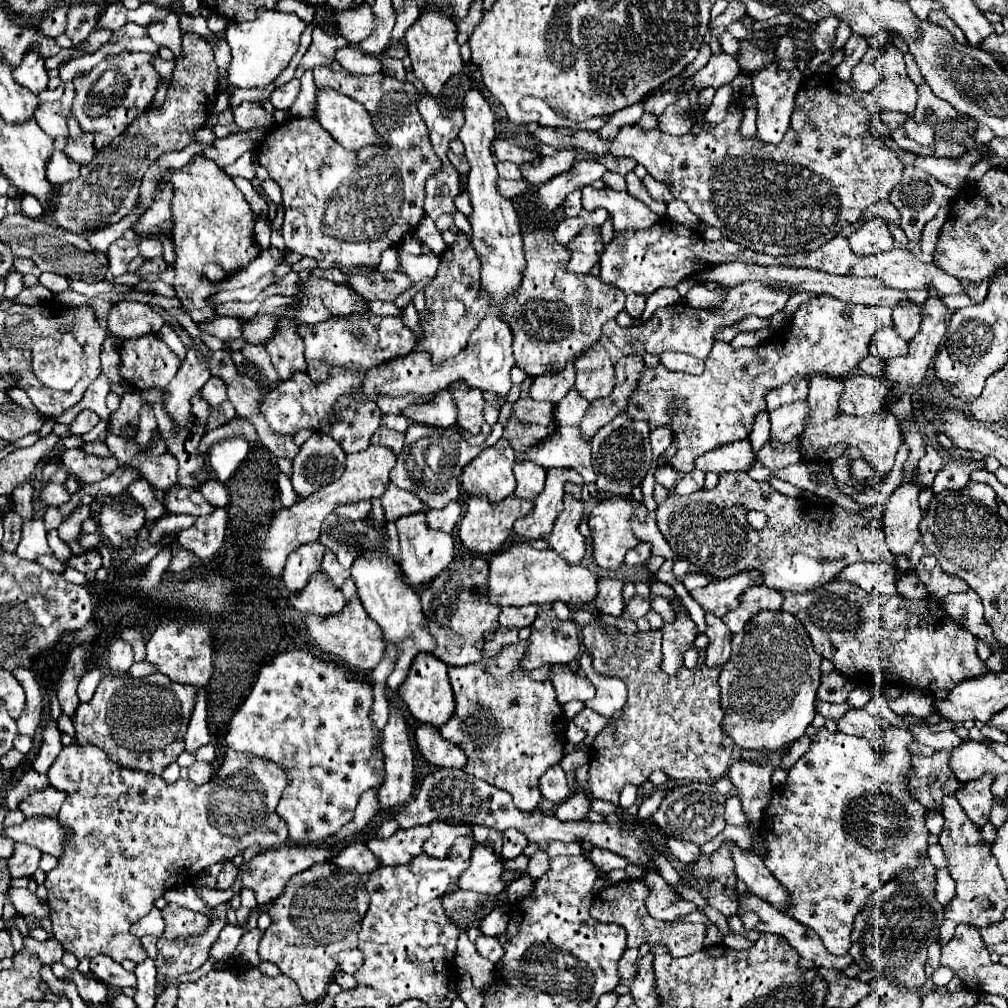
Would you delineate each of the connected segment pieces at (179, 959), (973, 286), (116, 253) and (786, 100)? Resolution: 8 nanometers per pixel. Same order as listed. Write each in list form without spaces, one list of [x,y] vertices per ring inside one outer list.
[[[223,902],[215,906],[213,908],[215,918],[211,918],[209,930],[205,934],[199,934],[197,938],[185,938],[185,942],[169,942],[165,940],[165,936],[161,936],[157,942],[159,954],[155,958],[157,980],[173,982],[177,976],[185,972],[193,972],[201,964],[205,964],[209,958],[211,944],[217,942],[219,932],[227,926],[229,908],[231,908],[231,902]]]
[[[983,280],[983,282],[971,282],[971,284],[965,284],[965,292],[967,292],[967,296],[969,296],[975,304],[981,304],[981,302],[985,300],[987,286],[989,286],[989,280]]]
[[[119,238],[115,240],[109,250],[107,250],[107,260],[109,260],[109,270],[105,274],[105,282],[113,282],[113,278],[121,276],[121,274],[127,274],[127,264],[139,256],[139,248],[137,248],[137,242],[133,240],[125,240],[125,238]]]
[[[769,62],[763,70],[753,74],[753,94],[757,98],[757,136],[763,142],[769,144],[777,144],[781,142],[781,138],[785,136],[785,132],[789,130],[789,116],[793,112],[793,102],[795,102],[795,94],[799,90],[803,76],[801,72],[795,68],[791,72],[781,72],[773,62]]]

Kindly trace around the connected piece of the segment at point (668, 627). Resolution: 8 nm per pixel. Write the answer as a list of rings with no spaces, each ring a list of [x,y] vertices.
[[[675,598],[671,602],[671,608],[675,612],[675,620],[663,624],[661,634],[663,634],[663,664],[661,668],[667,674],[675,674],[683,666],[683,656],[691,648],[693,640],[697,638],[699,630],[697,624],[693,622],[689,610],[685,604]]]

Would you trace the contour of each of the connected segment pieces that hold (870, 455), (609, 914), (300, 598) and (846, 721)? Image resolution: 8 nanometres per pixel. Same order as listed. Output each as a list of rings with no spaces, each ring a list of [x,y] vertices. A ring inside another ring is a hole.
[[[811,376],[809,378],[809,396],[807,396],[807,406],[809,414],[805,418],[805,430],[801,436],[797,436],[799,442],[799,452],[801,458],[811,458],[819,454],[821,450],[829,450],[829,446],[845,444],[845,446],[855,446],[861,450],[863,458],[873,466],[875,474],[885,480],[895,464],[897,450],[903,442],[897,418],[891,412],[876,412],[870,416],[852,416],[841,412],[837,400],[843,392],[843,382],[829,378],[829,376]]]
[[[623,880],[613,886],[601,888],[591,904],[591,916],[599,922],[613,922],[627,930],[627,948],[639,948],[641,944],[657,946],[663,944],[669,948],[671,956],[689,956],[703,948],[703,938],[707,934],[703,924],[689,924],[689,922],[663,922],[655,920],[645,906],[645,900],[649,898],[649,886],[643,880]]]
[[[321,570],[317,574],[313,574],[313,578],[305,586],[305,590],[291,592],[289,600],[299,610],[299,614],[315,612],[319,616],[337,614],[337,612],[341,612],[341,608],[345,604],[343,592],[337,590],[335,586],[329,586],[329,582],[325,582],[325,574],[321,574]]]
[[[849,710],[837,720],[837,728],[845,734],[855,734],[867,738],[877,754],[883,754],[885,750],[885,740],[883,740],[883,730],[879,728],[879,722],[867,712],[867,710]]]

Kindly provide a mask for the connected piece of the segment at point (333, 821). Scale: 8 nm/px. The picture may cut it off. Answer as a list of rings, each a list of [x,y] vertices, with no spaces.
[[[291,650],[277,654],[271,662],[263,664],[247,698],[233,714],[225,742],[237,752],[251,752],[255,756],[273,760],[287,776],[289,784],[277,806],[279,816],[289,826],[289,838],[297,844],[323,842],[341,826],[353,820],[359,796],[383,782],[383,754],[373,752],[379,740],[377,730],[369,722],[369,708],[373,704],[371,684],[359,680],[347,668],[325,662],[313,652]]]

